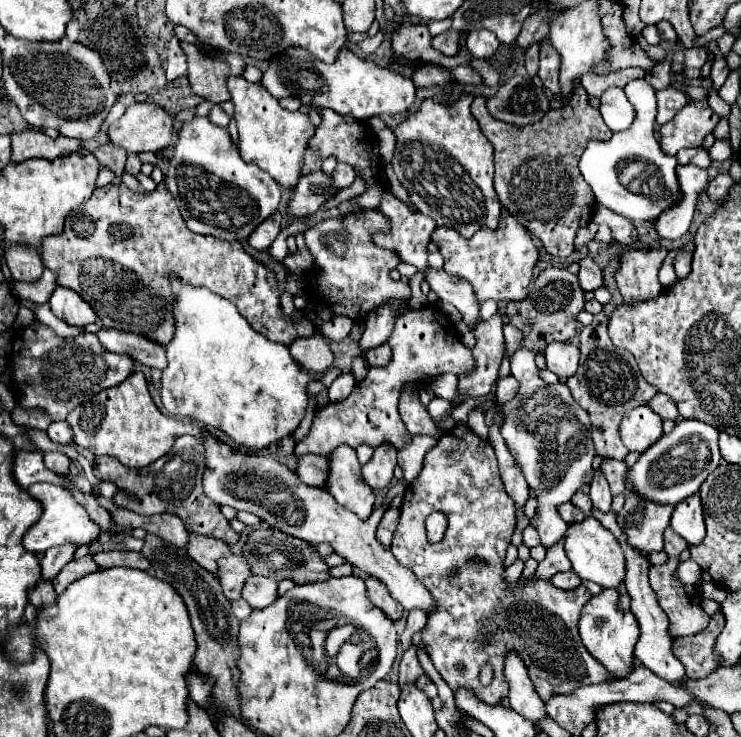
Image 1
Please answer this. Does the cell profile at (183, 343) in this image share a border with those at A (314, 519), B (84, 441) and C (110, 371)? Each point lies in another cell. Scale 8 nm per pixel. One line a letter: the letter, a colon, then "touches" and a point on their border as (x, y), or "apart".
A: touches (249, 448)
B: touches (175, 416)
C: apart

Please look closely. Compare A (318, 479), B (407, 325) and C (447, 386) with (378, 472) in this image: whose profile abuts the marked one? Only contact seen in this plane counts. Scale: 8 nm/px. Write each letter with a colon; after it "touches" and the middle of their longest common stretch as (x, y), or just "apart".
A: apart
B: touches (387, 442)
C: apart

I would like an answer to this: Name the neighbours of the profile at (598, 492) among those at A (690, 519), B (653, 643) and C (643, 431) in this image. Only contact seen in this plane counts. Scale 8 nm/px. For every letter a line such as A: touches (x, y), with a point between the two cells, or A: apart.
A: apart
B: touches (601, 512)
C: apart

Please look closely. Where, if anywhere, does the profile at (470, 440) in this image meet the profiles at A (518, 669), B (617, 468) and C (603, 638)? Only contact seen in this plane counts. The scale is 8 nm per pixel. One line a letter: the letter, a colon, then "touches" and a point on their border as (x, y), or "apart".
A: touches (526, 669)
B: apart
C: touches (584, 644)

